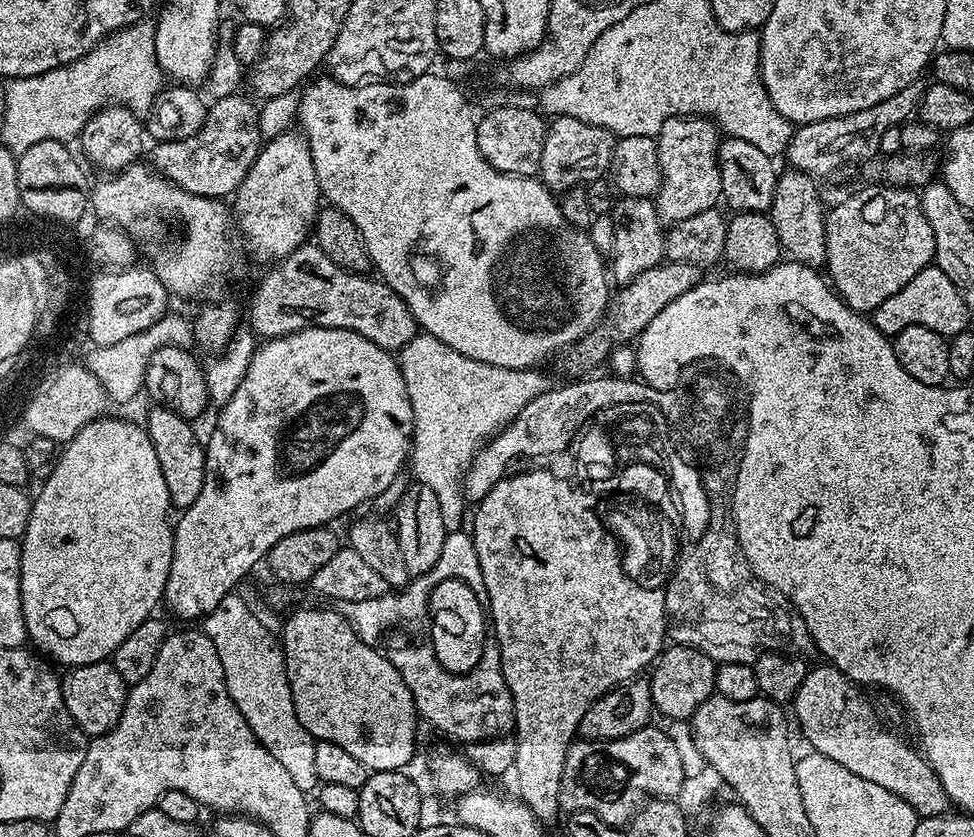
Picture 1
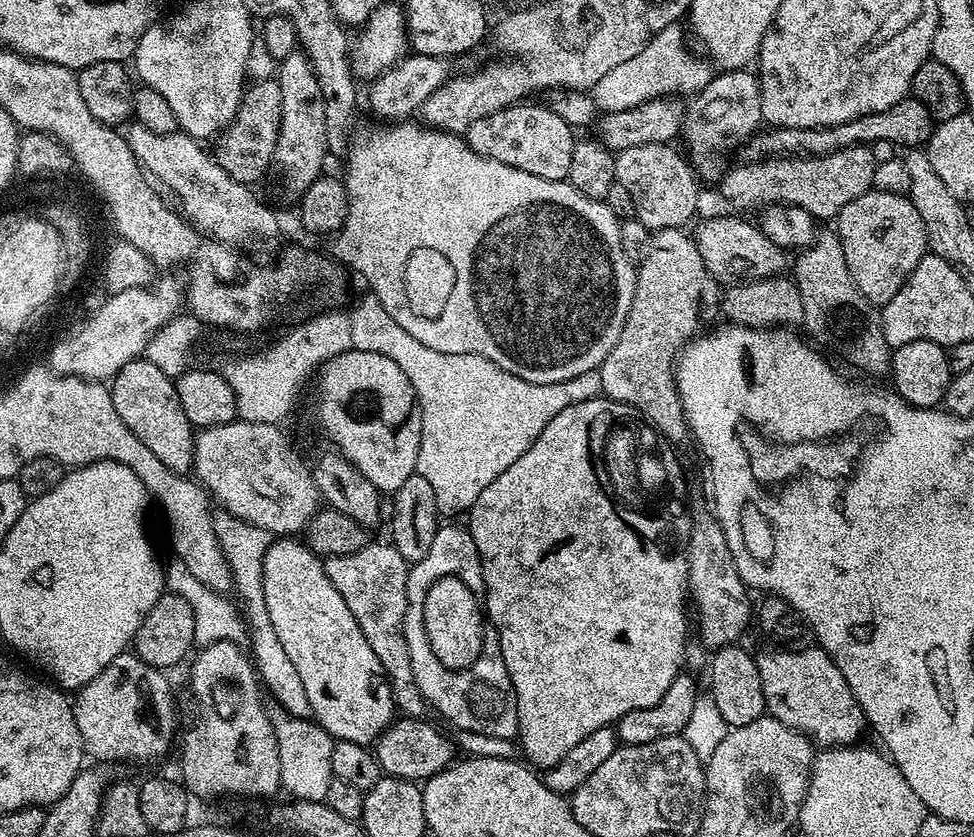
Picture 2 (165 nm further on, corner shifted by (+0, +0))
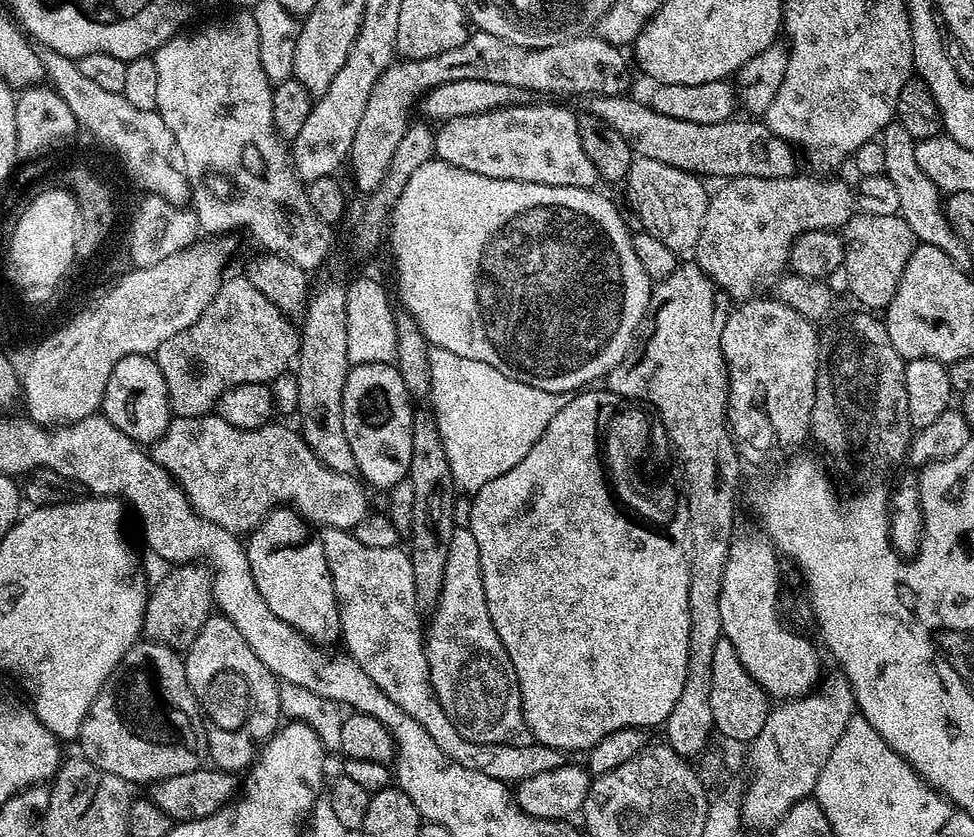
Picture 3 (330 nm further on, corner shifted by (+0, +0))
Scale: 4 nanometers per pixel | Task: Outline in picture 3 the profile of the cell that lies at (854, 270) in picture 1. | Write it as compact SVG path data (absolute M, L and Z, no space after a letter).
M857 211L842 229L844 237L844 263L842 277L848 283L854 299L864 310L887 309L898 290L902 270L910 262L910 254L918 243L916 235L906 226L904 217L886 214L866 214Z

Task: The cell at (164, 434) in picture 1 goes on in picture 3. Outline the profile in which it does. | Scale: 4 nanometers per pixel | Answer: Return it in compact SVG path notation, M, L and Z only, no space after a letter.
M130 354L110 370L110 382L106 382L106 394L100 403L102 415L122 434L135 440L141 446L150 446L168 429L168 423L174 413L168 401L166 378L162 378L162 370L158 370L155 359L151 355Z

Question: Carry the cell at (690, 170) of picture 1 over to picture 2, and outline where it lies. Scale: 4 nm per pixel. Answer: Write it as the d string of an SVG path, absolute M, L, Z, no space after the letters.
M724 70L687 101L684 110L682 141L688 147L687 159L701 181L723 180L730 161L724 155L731 148L739 149L753 139L756 127L761 127L762 94L757 73L752 70Z

